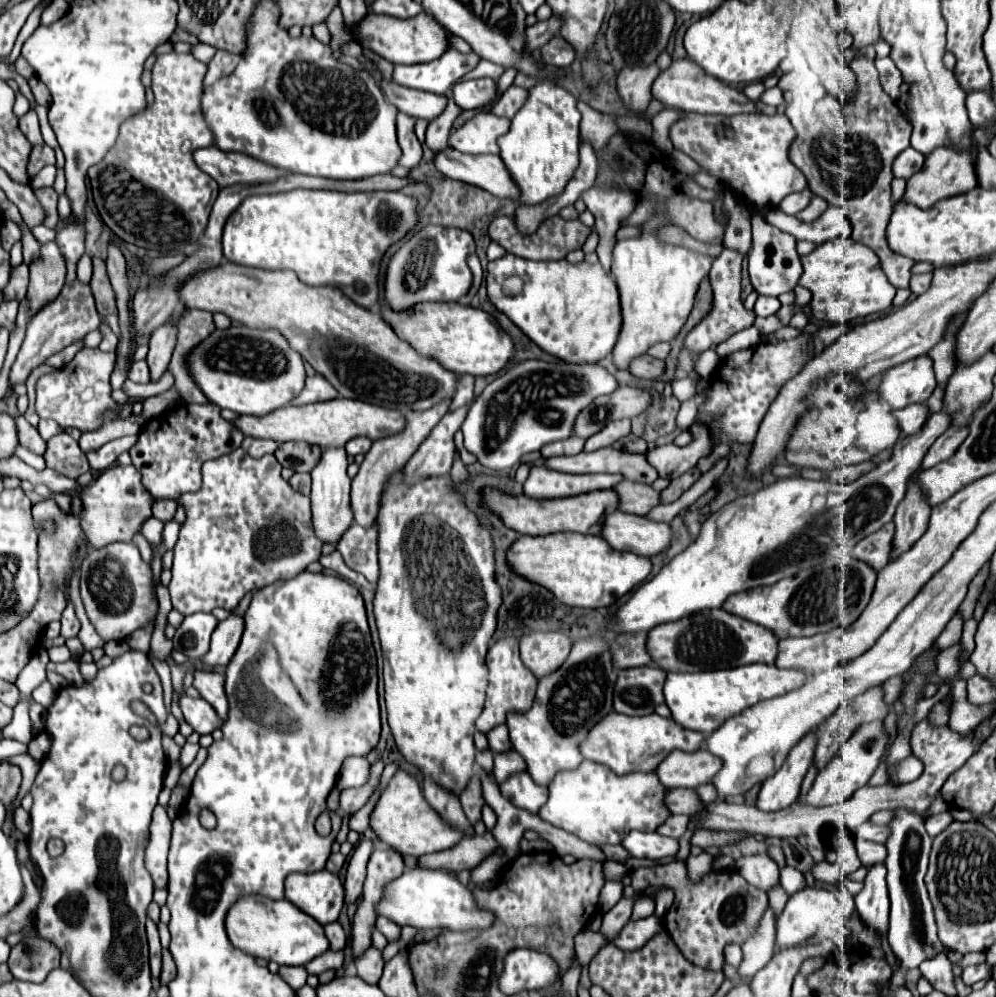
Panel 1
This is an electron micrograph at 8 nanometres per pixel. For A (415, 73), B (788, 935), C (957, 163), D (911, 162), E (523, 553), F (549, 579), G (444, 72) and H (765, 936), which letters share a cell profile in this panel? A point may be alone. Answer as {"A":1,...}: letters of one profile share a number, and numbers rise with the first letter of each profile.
{"A":1,"B":2,"C":3,"D":4,"E":5,"F":5,"G":1,"H":6}

